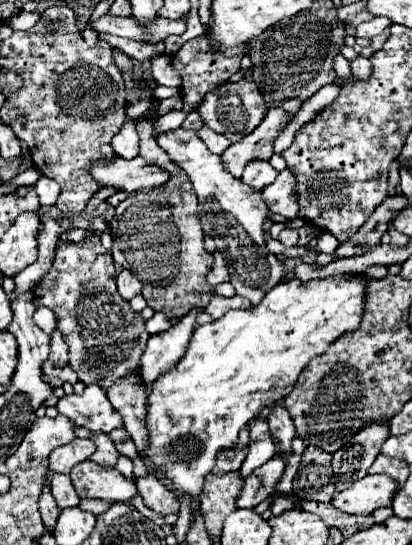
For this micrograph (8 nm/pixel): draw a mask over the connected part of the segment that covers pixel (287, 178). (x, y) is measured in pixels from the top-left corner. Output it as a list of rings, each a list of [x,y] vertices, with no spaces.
[[[284,170],[270,186],[262,190],[262,198],[266,200],[270,212],[280,214],[286,220],[298,216],[298,198],[294,196],[294,186],[296,186],[294,176],[288,170]]]

